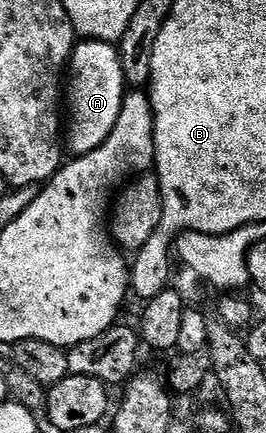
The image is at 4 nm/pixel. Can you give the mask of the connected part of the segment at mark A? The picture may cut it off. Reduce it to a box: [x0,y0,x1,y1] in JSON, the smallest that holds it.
[64,39,128,155]

